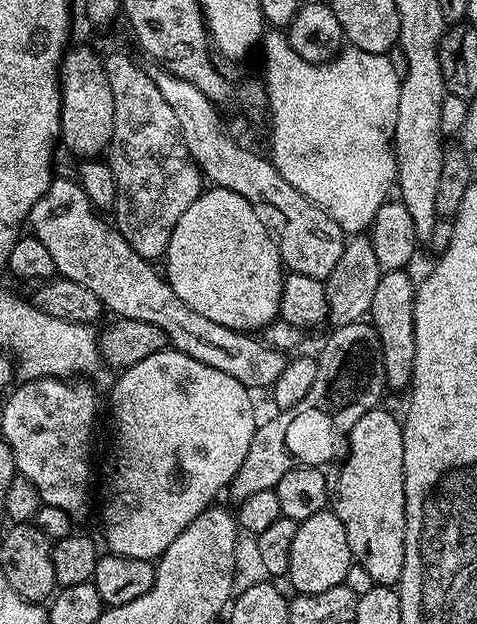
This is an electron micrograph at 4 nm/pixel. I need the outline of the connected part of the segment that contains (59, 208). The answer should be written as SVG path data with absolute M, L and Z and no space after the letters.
M54 177L51 178L48 189L42 194L40 201L32 205L28 227L32 235L43 242L45 248L48 249L49 256L54 262L55 272L63 279L76 281L76 285L84 285L84 289L92 289L92 293L96 293L96 297L102 302L107 312L115 311L113 313L115 316L148 321L148 325L156 325L156 329L164 329L166 342L173 350L184 353L204 365L212 365L212 369L220 369L220 373L228 373L228 377L236 377L240 385L251 389L273 388L276 377L284 373L288 362L283 352L276 350L275 347L266 346L265 342L253 334L233 331L224 325L216 325L216 321L208 321L204 313L196 313L196 309L184 305L184 301L176 297L172 285L165 279L163 272L159 268L157 271L154 268L157 266L151 260L140 257L140 253L136 253L136 249L132 249L132 245L124 241L120 232L107 220L106 224L98 215L101 214L90 206L84 189L77 181L73 178Z

